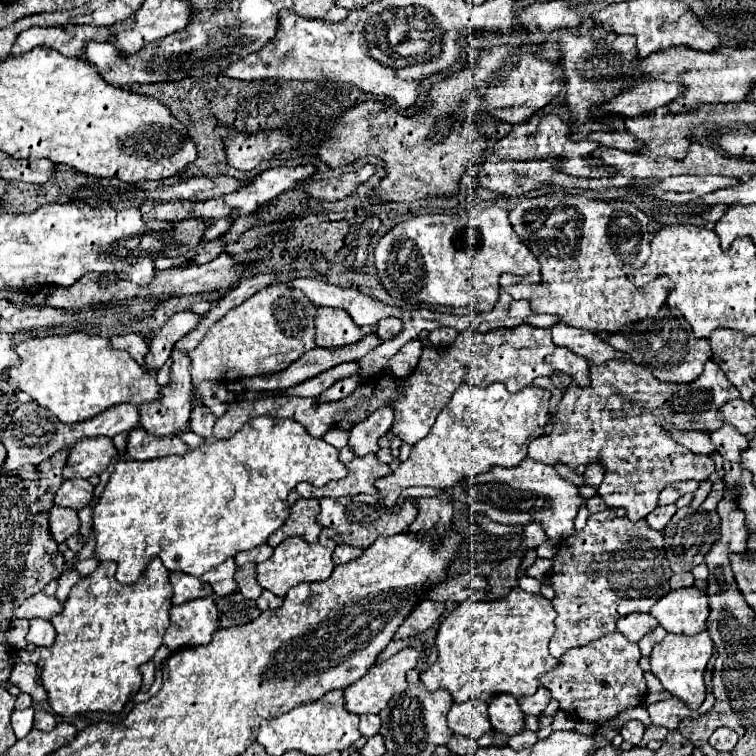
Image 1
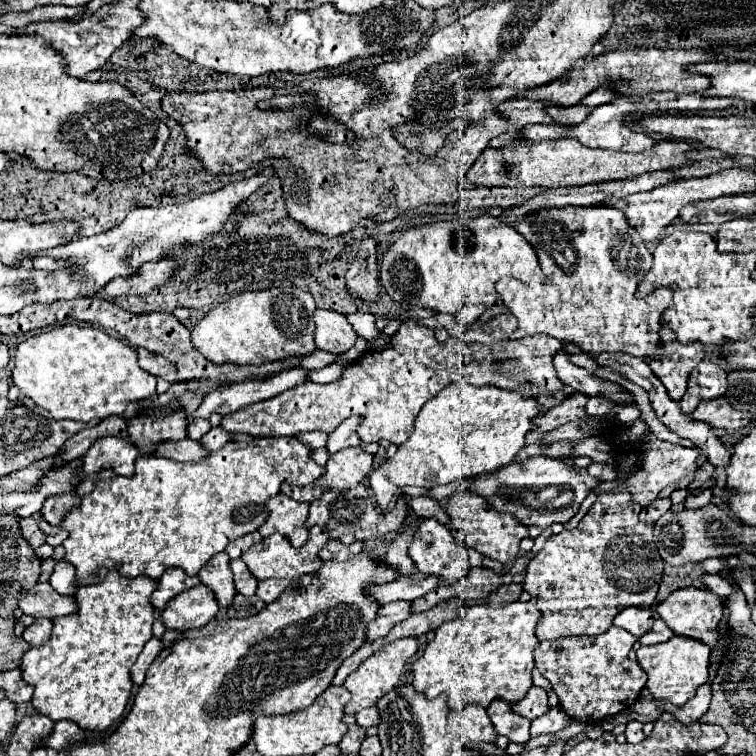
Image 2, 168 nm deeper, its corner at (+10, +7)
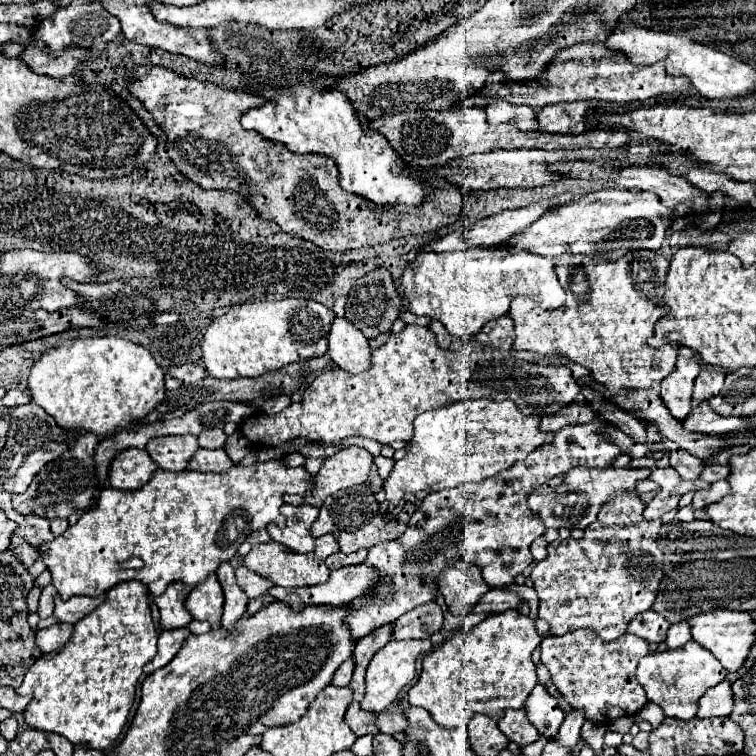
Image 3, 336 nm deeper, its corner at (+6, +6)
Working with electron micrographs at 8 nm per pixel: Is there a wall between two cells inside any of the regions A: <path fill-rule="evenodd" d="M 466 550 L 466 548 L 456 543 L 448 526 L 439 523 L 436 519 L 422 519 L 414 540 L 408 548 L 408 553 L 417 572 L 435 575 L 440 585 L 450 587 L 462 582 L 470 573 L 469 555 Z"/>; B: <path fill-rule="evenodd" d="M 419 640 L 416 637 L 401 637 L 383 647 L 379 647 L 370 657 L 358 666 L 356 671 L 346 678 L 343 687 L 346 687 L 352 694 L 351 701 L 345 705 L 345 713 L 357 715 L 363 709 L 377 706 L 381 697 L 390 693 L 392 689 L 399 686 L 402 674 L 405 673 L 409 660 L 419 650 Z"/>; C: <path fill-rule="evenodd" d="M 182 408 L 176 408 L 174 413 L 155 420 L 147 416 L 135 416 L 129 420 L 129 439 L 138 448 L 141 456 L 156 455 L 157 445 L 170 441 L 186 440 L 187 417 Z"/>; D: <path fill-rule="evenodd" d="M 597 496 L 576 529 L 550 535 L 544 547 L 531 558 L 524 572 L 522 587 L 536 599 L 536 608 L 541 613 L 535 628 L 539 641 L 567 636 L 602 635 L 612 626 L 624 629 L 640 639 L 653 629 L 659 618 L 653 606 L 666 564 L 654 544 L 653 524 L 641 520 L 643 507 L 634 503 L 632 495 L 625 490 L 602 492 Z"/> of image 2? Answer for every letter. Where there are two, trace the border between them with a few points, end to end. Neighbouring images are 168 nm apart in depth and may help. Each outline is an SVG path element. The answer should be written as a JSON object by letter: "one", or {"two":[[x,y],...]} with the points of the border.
{"A":"one","B":"one","C":"one","D":{"two":[[652,607],[633,606],[624,608],[613,619],[613,625]]}}

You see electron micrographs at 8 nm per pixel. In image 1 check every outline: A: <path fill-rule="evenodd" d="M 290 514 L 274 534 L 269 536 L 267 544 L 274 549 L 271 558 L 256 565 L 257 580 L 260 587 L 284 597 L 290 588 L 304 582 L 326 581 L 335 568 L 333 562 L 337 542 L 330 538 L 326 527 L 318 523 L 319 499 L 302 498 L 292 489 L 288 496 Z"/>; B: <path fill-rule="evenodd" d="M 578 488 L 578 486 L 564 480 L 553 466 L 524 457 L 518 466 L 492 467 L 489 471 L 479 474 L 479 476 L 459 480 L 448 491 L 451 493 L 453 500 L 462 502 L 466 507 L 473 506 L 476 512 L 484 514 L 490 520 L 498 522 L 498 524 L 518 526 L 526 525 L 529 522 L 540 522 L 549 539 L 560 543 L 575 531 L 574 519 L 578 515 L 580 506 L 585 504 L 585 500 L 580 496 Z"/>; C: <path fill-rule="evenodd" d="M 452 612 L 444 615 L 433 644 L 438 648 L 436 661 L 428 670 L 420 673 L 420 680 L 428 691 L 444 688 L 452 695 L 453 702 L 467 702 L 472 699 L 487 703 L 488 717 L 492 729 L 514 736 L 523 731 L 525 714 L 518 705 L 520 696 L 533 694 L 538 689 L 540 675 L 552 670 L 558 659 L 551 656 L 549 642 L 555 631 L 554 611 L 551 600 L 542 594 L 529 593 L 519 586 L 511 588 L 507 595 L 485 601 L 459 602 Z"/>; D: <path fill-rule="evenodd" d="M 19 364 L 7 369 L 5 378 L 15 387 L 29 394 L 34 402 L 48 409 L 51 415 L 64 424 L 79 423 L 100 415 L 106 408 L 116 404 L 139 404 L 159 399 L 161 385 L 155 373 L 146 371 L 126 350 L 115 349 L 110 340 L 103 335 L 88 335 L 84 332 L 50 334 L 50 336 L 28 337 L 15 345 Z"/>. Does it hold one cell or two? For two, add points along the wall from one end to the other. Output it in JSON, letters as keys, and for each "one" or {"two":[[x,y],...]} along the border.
{"A":{"two":[[323,527],[318,538],[313,542],[301,536],[290,536],[273,548]]},"B":"one","C":{"two":[[517,699],[507,692],[501,692],[491,695],[485,701]]},"D":"one"}

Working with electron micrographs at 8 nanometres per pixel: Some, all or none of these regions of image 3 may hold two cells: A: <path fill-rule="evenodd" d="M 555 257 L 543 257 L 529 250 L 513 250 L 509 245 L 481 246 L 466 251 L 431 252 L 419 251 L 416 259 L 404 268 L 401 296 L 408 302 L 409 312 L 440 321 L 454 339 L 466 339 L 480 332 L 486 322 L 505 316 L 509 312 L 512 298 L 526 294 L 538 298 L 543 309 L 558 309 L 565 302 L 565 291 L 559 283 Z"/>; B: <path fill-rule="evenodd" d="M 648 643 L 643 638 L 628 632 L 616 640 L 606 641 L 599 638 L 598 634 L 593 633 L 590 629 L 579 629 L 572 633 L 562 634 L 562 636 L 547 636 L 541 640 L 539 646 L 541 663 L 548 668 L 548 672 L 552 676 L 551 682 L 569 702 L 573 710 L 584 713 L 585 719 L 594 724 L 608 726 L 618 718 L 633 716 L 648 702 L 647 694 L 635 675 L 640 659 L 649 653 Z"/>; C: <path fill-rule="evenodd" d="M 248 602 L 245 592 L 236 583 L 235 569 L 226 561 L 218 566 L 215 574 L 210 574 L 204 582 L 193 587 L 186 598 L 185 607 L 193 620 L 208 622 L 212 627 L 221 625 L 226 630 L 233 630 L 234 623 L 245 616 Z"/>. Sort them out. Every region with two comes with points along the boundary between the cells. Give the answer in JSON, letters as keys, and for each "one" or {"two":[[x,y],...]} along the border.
{"A":"one","B":"one","C":{"two":[[215,574],[224,596],[220,616],[221,624]]}}

